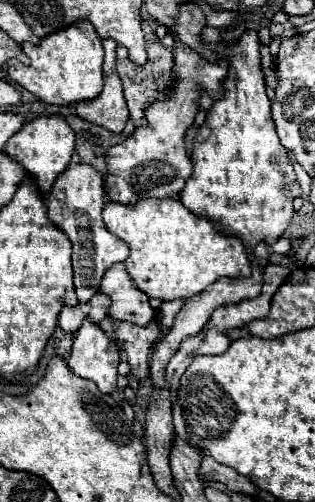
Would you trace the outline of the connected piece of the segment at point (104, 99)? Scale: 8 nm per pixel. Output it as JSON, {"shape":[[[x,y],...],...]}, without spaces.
{"shape":[[[103,40],[103,48],[105,48],[105,62],[103,62],[105,88],[95,100],[75,104],[75,112],[83,120],[93,122],[97,126],[103,126],[103,128],[111,130],[113,134],[123,134],[123,128],[129,120],[129,112],[127,112],[125,98],[123,98],[121,80],[115,72],[117,42]]]}

